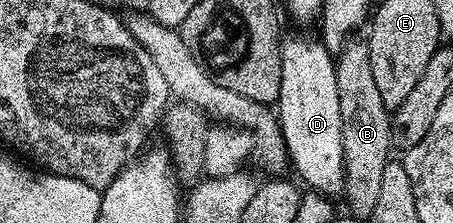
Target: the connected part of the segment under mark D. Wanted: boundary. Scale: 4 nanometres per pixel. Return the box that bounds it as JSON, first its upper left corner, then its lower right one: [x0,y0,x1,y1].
[278,37,344,195]

